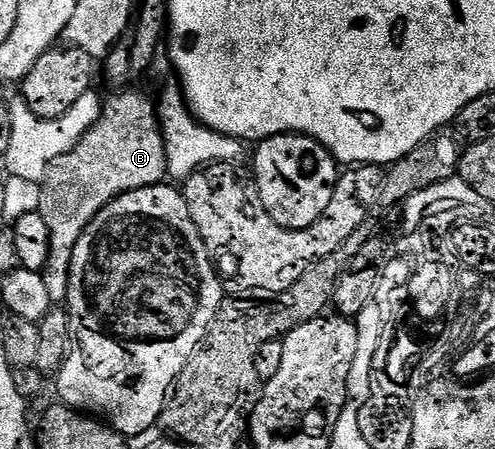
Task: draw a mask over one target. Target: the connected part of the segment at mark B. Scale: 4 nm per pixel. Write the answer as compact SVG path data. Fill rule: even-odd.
M120 89L109 99L102 103L102 114L98 122L88 130L70 149L70 153L62 153L48 167L42 182L40 183L40 209L39 218L44 218L44 227L48 230L48 256L44 259L42 274L46 281L46 289L50 289L50 297L54 301L60 301L68 294L68 278L70 277L70 261L74 257L74 245L82 237L86 225L94 221L94 217L110 201L117 199L119 195L130 193L134 189L143 187L155 187L165 182L168 173L166 161L166 145L164 135L160 131L158 122L158 107L148 95L143 95L137 89Z

